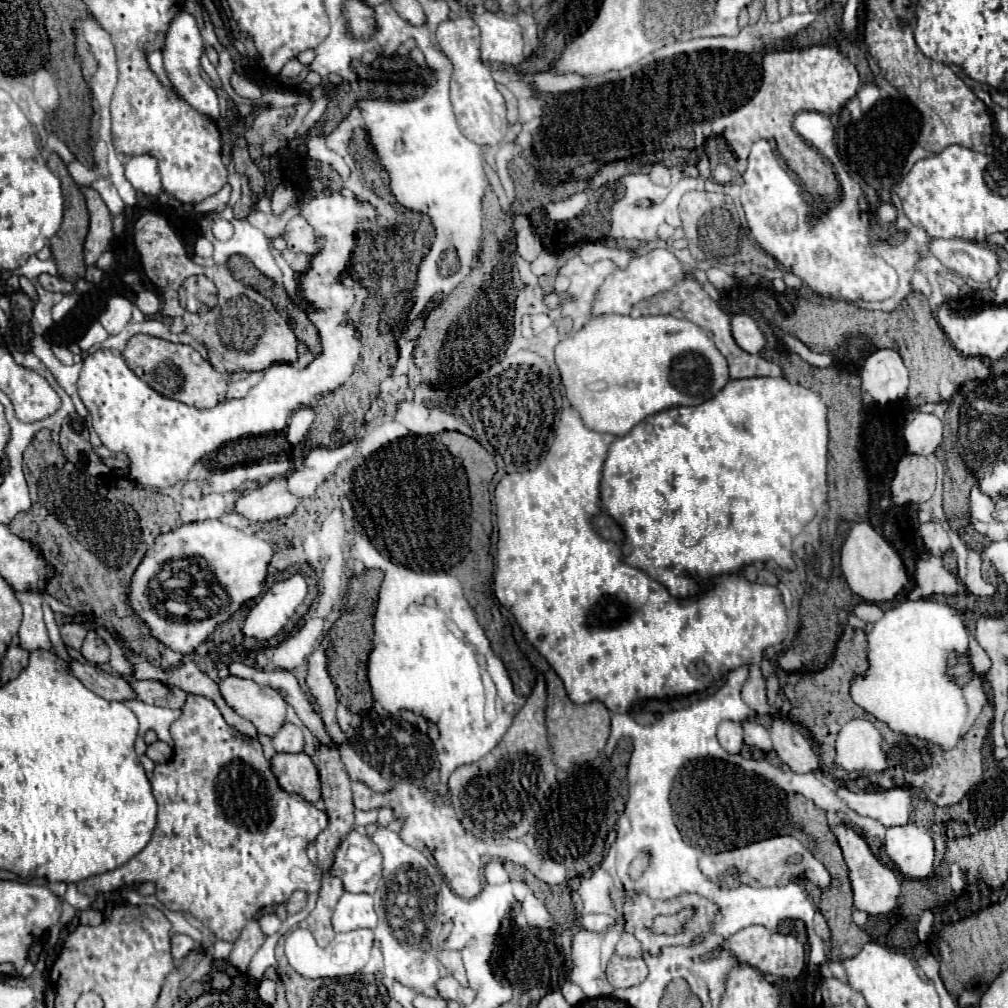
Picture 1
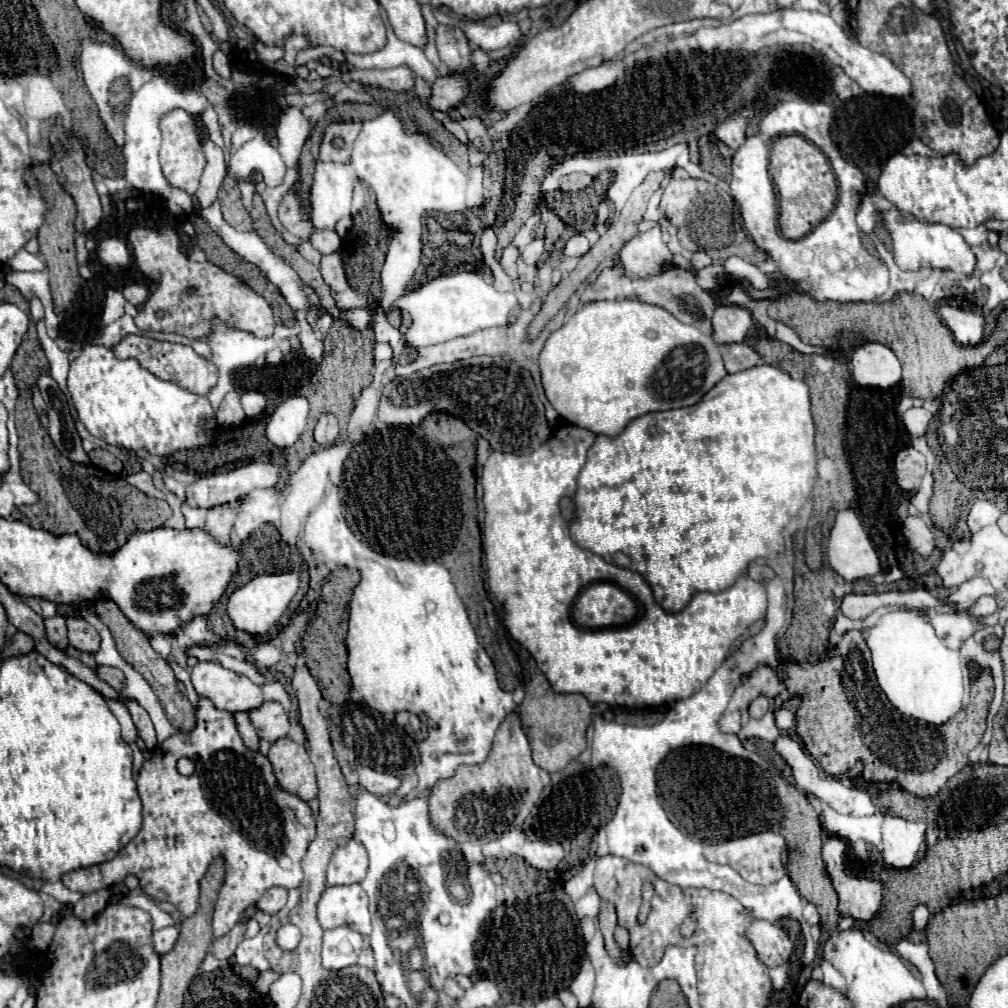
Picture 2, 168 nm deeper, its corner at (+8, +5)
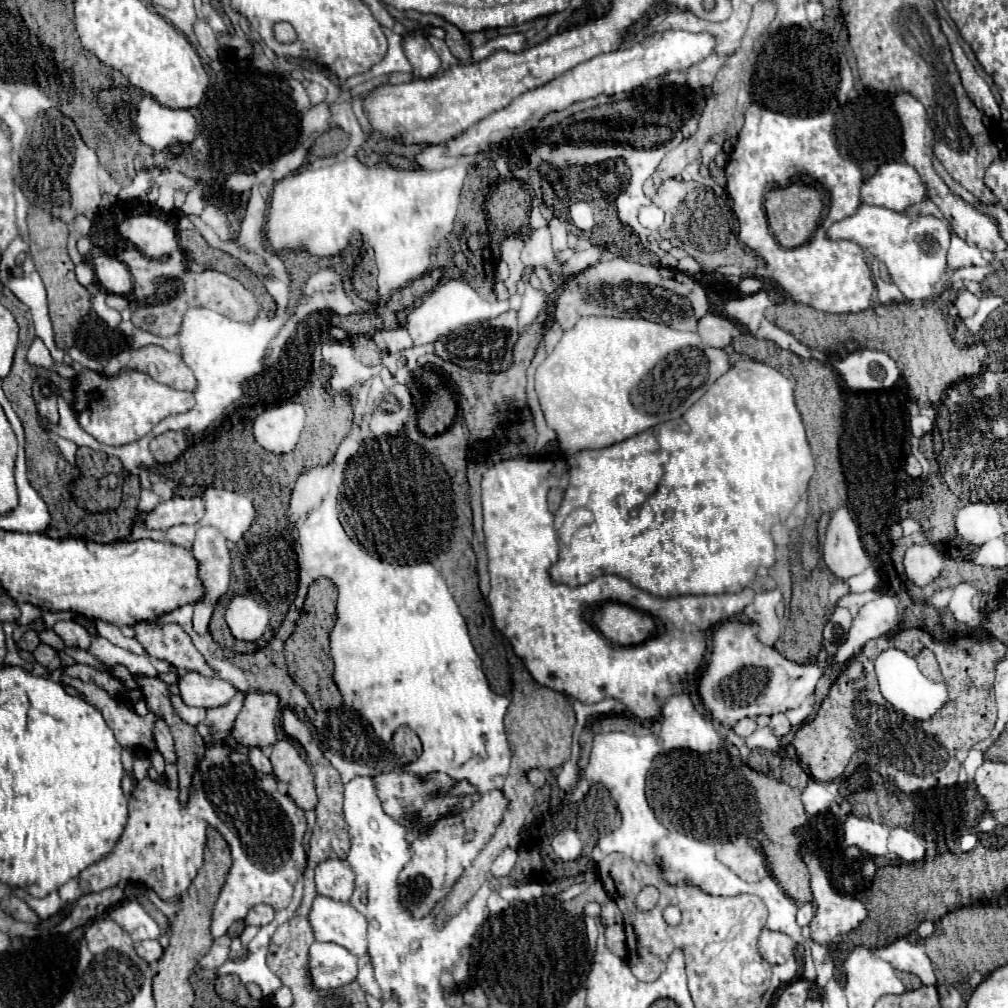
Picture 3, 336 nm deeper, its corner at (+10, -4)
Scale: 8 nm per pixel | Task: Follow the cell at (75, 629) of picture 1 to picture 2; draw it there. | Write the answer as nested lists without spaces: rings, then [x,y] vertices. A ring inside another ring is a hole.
[[[55,615],[51,619],[45,619],[45,633],[47,633],[47,641],[65,651],[67,649],[67,629],[65,629],[65,619],[61,615]]]

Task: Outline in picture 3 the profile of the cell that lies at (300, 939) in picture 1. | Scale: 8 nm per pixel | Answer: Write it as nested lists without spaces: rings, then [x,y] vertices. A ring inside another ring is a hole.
[[[313,942],[309,954],[309,972],[317,988],[331,990],[355,980],[357,958],[347,948],[331,942]]]

